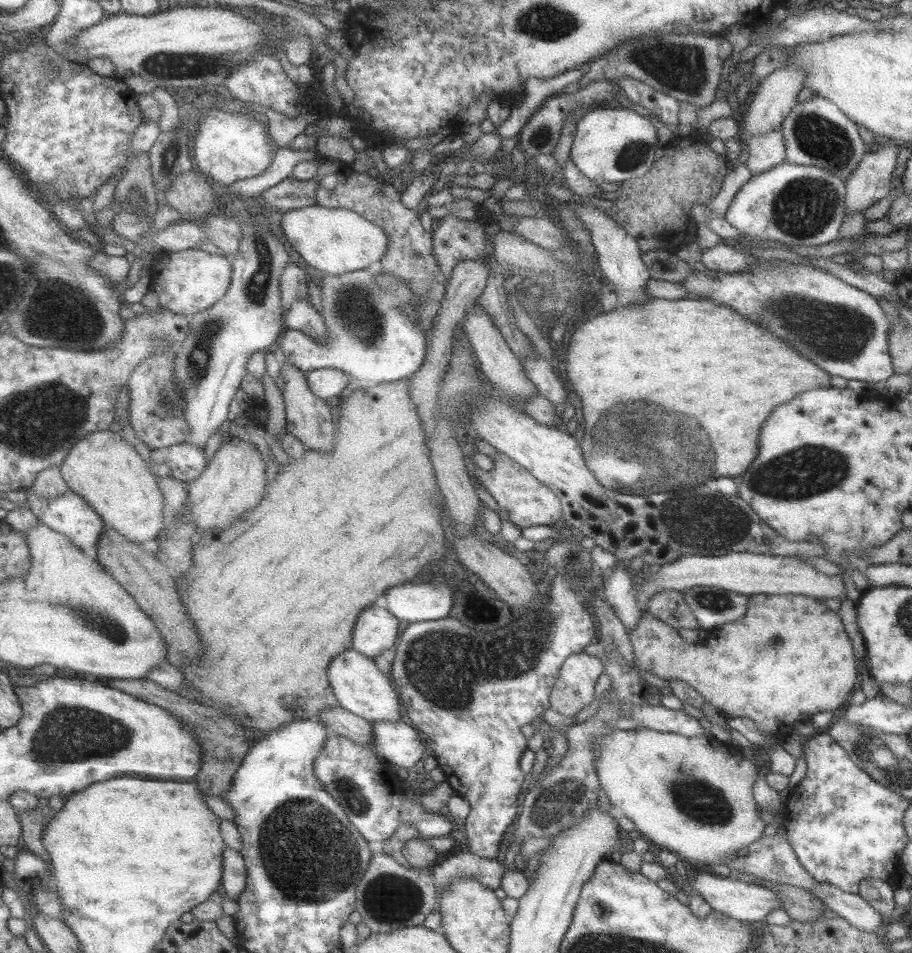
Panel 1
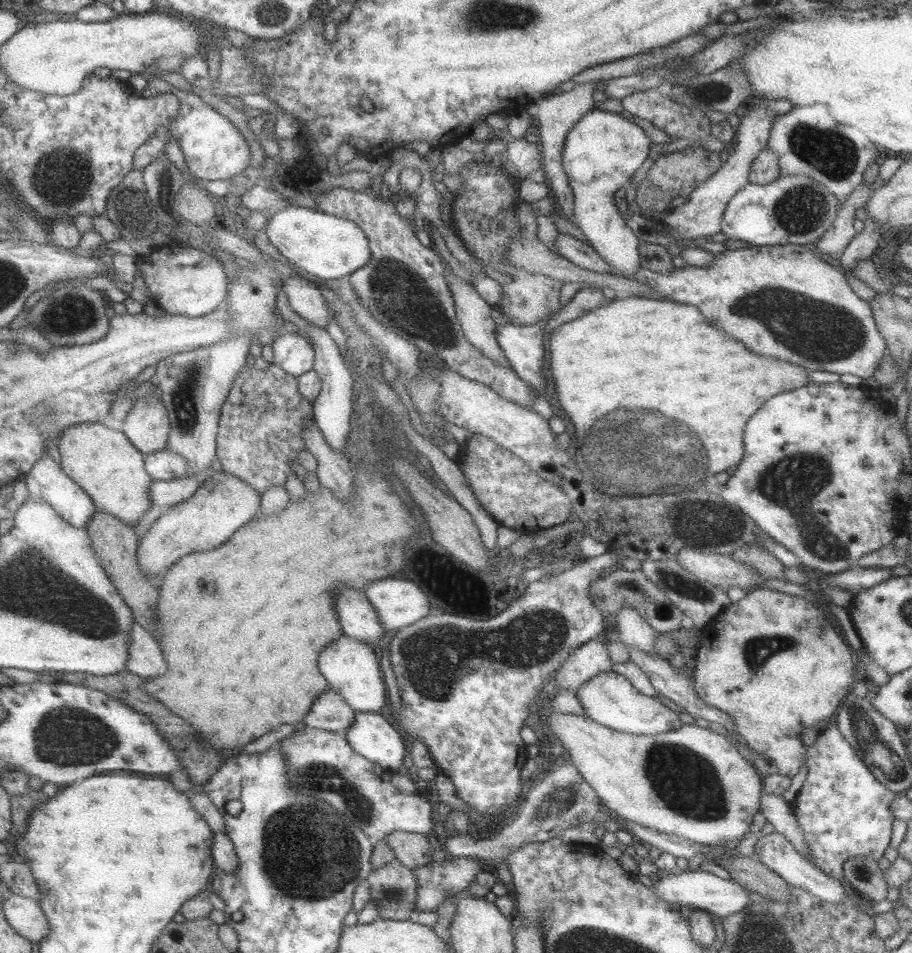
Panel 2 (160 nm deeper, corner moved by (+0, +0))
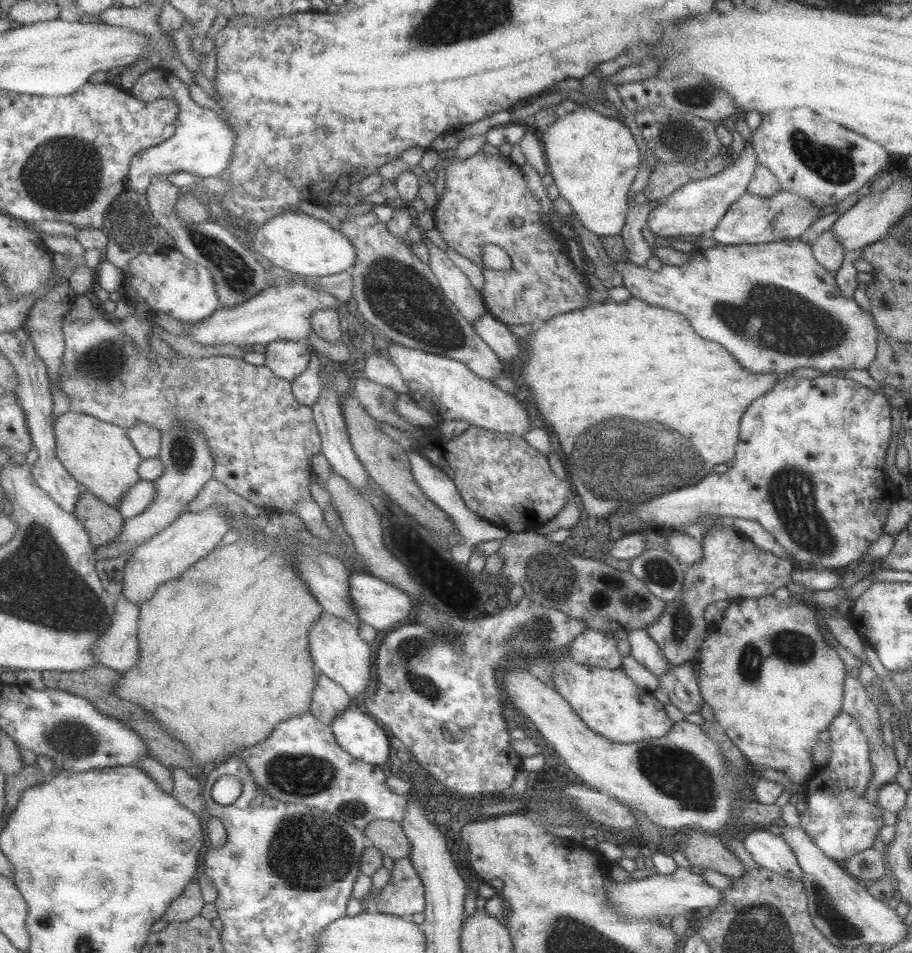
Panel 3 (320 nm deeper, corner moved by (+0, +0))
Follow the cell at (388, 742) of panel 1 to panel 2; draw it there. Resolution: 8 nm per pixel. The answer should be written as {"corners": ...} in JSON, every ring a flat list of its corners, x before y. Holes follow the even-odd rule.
{"corners":[[356,711,355,722,346,731,349,744,373,763,397,769,405,760,405,740,380,713]]}

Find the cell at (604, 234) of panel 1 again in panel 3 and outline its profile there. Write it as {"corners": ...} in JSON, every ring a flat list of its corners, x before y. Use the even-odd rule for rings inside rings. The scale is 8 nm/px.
{"corners":[[579,107,564,116,557,115,539,135,545,148,551,176,558,188,558,194,569,203,572,215,589,232,600,238,620,234,625,224,627,210,632,204,629,187,641,162,638,146,629,128,621,121,607,118,589,107]]}

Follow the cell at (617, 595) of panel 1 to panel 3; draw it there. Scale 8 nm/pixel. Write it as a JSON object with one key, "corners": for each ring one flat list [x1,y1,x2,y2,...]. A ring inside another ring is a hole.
{"corners":[[637,629,627,633,630,656,651,675,659,678,669,671,669,662,663,658,659,646,647,635,647,630]]}

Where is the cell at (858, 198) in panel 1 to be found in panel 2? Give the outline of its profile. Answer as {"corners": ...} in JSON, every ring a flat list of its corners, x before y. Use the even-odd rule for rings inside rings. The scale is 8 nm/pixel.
{"corners":[[861,182,838,208,838,214,831,226,816,240,816,248,821,254,838,258,849,241,856,235,853,229,855,209,863,208,873,190]]}

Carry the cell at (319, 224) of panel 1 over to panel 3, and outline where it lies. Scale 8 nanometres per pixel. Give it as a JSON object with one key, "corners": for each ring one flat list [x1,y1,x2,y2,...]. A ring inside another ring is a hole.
{"corners":[[281,214,269,220,269,223,253,229,255,237,252,244,260,257,265,257,271,264,303,278,344,273,351,270,357,262,356,245,344,235,342,229,335,229,331,224,309,214]]}

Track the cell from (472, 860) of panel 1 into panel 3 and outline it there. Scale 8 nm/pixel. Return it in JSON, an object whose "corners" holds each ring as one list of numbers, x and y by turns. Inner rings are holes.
{"corners":[[395,859,389,882,378,892,372,886,368,895,361,898,364,905,375,904,379,913,404,918,424,913,427,908,426,890,413,861]]}

